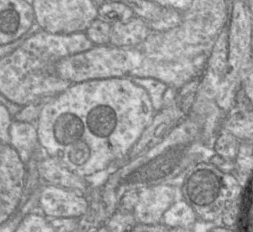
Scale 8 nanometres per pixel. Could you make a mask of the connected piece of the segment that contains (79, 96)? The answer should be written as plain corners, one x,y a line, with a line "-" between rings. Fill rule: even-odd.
127,78
94,79
72,84
41,111
36,121
39,143
45,155
86,177
109,171
127,155
144,130
152,123
155,111
148,92

